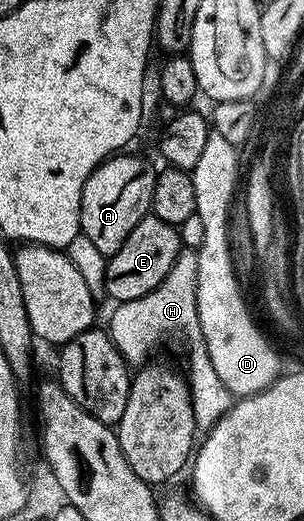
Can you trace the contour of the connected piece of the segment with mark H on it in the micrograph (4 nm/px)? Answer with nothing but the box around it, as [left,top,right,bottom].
[108,248,236,432]

